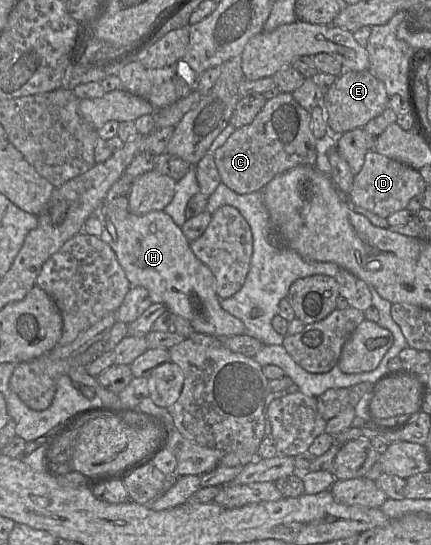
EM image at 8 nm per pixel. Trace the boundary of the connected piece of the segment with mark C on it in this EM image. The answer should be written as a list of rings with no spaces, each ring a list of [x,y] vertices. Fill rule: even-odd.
[[[281,92],[278,96],[266,101],[263,109],[249,125],[235,129],[227,141],[213,152],[213,155],[221,182],[237,194],[249,194],[262,191],[274,177],[296,166],[315,166],[316,141],[311,130],[310,113],[294,99],[292,93]]]

